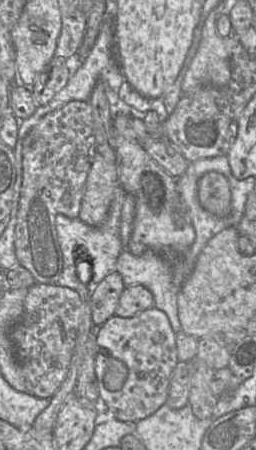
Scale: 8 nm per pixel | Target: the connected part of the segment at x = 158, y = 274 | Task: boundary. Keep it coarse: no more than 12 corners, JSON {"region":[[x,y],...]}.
{"region":[[124,249],[116,269],[125,287],[142,285],[154,307],[167,315],[175,333],[182,331],[174,265],[147,250]]}

